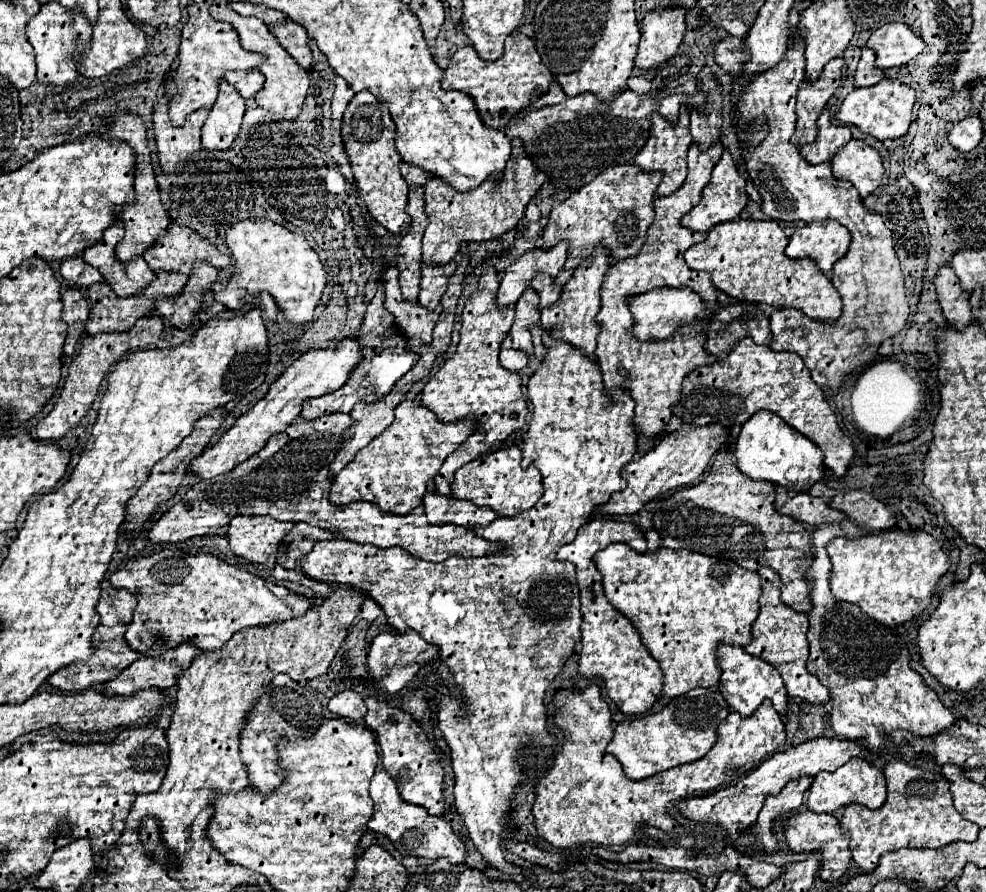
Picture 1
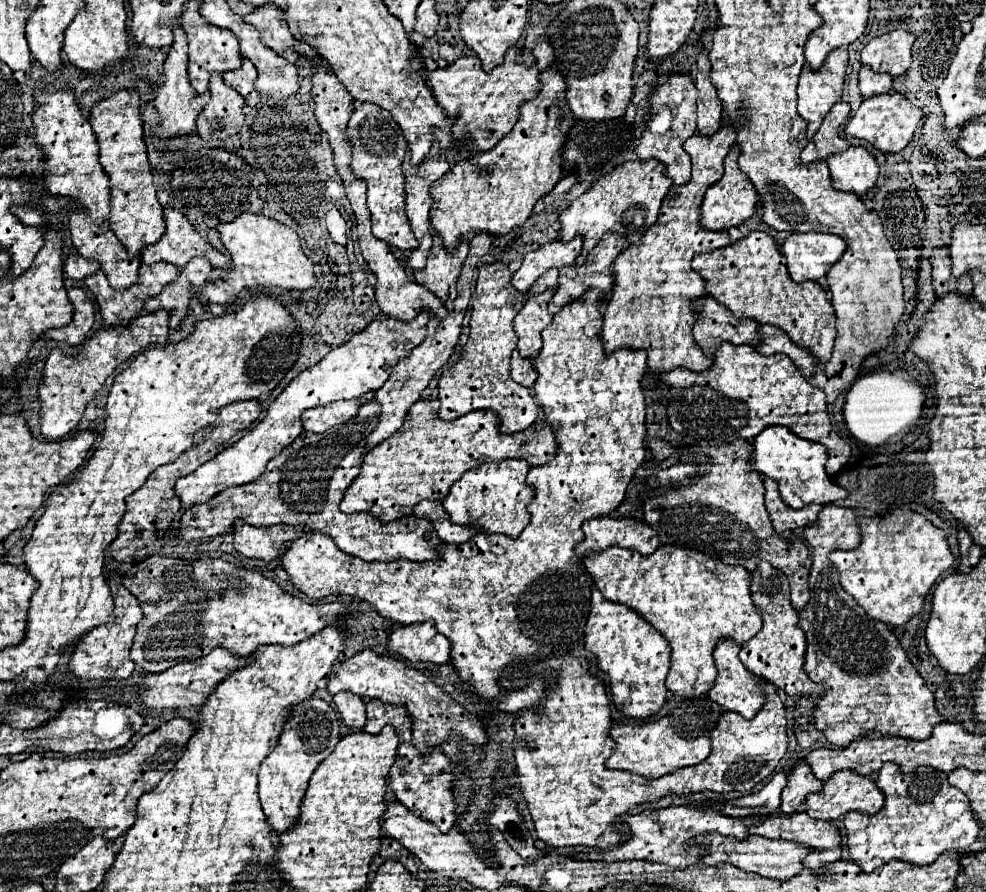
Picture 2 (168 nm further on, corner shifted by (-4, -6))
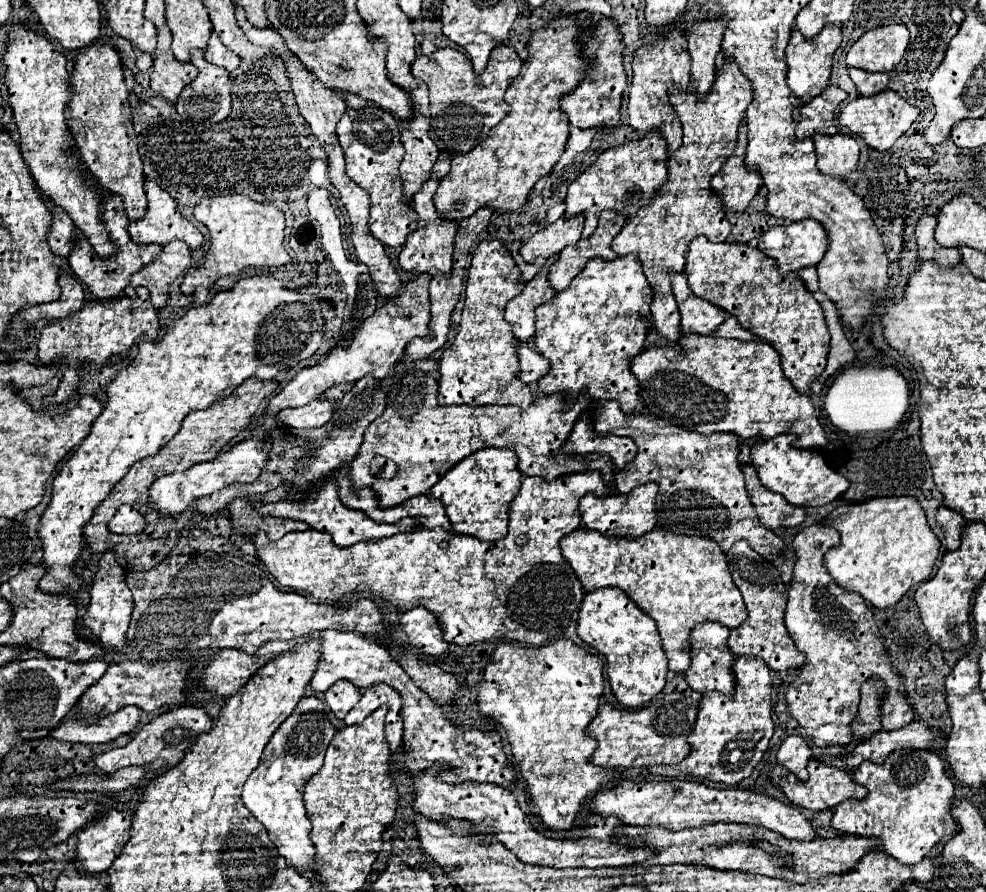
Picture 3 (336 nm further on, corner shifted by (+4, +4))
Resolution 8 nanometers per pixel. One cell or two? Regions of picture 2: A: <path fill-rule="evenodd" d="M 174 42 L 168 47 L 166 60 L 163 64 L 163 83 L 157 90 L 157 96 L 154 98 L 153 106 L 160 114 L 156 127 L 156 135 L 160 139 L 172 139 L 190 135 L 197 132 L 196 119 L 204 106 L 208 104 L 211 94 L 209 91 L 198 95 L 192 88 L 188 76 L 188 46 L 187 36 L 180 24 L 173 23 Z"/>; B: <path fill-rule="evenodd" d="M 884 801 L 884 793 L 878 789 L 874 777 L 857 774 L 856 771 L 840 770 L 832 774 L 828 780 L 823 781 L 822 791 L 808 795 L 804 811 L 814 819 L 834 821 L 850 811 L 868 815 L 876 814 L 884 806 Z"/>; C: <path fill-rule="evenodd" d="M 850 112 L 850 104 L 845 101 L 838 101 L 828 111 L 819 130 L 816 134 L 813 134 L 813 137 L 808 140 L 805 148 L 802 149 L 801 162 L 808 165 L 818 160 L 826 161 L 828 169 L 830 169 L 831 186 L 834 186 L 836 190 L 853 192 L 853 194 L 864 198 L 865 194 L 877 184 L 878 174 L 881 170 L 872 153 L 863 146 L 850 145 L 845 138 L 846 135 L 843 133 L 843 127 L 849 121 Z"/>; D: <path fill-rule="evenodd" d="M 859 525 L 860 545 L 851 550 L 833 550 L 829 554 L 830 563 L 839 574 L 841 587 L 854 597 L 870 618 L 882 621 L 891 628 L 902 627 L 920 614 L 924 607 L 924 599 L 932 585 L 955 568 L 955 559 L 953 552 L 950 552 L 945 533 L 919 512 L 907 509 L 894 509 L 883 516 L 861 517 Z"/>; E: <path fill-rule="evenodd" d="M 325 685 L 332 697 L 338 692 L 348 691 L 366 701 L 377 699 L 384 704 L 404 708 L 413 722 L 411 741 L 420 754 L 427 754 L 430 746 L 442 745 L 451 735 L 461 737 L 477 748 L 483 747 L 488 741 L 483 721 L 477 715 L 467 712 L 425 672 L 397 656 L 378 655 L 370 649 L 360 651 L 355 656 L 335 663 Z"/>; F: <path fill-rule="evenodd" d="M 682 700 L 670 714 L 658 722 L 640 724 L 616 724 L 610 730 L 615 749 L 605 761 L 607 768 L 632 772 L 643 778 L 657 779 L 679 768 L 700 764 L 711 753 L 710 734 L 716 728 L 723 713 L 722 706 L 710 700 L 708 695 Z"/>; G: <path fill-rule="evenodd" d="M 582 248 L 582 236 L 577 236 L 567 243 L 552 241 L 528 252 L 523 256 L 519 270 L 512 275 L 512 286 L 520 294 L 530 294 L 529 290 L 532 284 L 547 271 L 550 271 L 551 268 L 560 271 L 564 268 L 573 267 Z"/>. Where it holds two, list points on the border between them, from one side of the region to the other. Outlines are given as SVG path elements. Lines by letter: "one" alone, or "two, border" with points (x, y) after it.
A: one
B: one
C: two, border (850, 145), (843, 151), (832, 153), (824, 160)
D: one
E: one
F: one
G: one

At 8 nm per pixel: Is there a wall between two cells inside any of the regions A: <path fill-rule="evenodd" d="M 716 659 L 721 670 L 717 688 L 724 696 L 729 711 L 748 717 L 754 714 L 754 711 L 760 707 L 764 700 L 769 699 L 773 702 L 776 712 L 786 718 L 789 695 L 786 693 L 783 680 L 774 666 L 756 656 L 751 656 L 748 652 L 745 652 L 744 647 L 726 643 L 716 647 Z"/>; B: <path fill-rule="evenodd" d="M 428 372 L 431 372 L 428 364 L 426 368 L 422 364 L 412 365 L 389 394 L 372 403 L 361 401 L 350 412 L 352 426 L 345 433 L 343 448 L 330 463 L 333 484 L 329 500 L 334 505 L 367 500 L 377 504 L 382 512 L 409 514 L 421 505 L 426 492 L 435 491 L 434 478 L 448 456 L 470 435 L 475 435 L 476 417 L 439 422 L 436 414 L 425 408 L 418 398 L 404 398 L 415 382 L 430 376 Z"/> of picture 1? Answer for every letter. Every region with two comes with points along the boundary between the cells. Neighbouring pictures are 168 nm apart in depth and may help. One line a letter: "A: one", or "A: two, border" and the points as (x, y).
A: one
B: two, border (404, 398), (394, 408), (393, 420), (333, 477)

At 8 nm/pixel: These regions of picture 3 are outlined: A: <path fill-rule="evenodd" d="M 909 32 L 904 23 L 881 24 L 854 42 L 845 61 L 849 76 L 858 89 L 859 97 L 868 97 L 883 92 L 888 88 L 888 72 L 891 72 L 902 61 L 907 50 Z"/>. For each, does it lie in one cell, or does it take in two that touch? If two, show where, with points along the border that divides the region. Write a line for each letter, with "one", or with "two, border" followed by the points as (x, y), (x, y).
A: two, border (848, 69), (850, 67), (858, 67), (872, 72), (886, 73)

